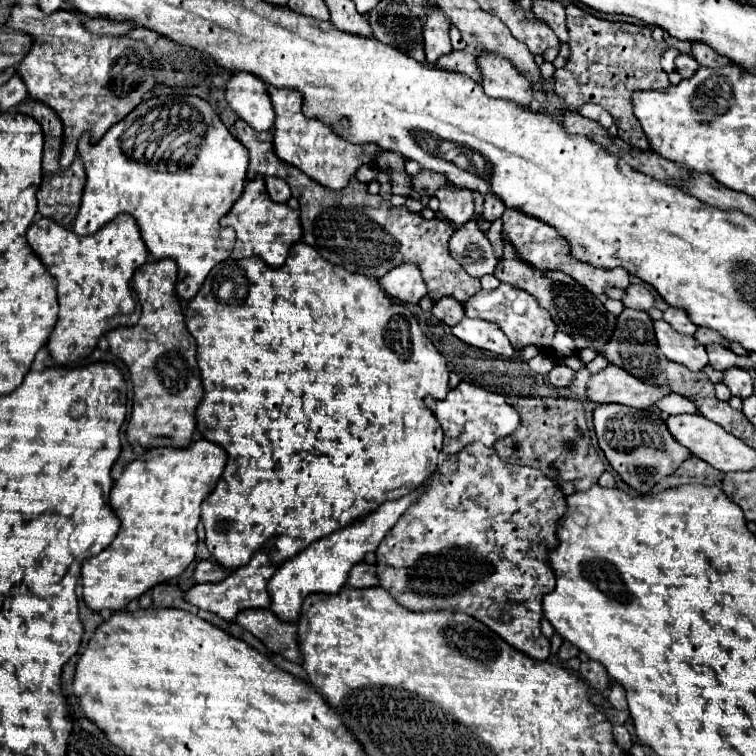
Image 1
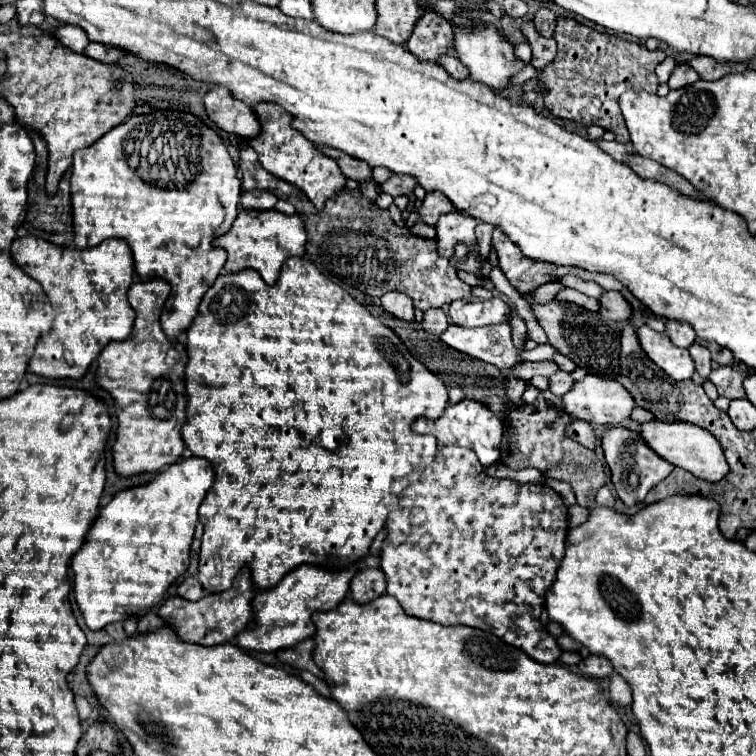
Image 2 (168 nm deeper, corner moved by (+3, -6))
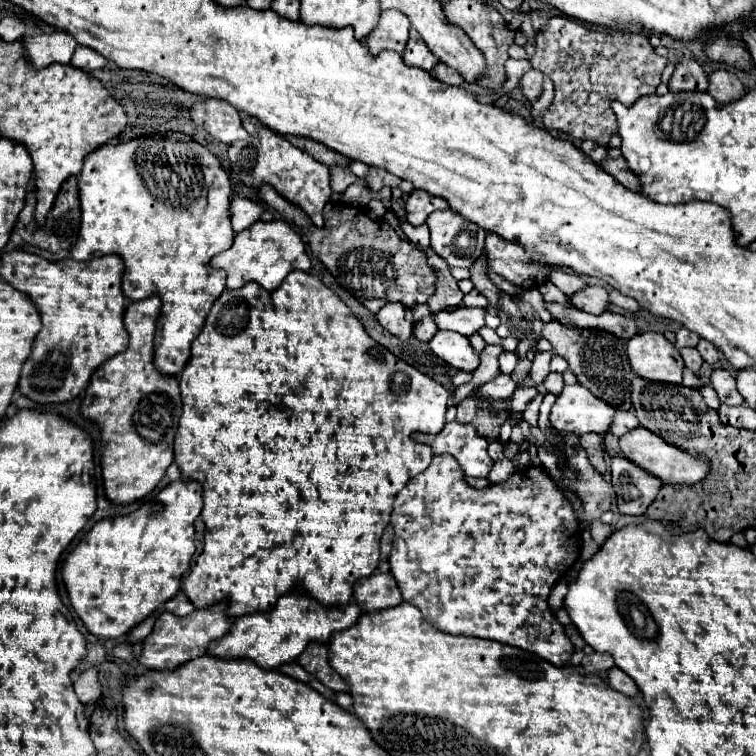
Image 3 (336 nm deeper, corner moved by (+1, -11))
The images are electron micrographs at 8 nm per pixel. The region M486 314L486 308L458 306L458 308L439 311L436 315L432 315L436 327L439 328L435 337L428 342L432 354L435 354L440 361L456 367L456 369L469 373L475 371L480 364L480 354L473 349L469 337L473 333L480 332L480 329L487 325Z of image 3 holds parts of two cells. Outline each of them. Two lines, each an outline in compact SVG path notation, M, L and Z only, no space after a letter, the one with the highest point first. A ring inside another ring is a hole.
M458 306L458 308L439 311L432 317L439 330L455 331L469 338L487 325L486 314L486 308Z
M439 330L428 345L436 358L456 369L471 373L479 367L480 354L473 349L471 341L465 335L455 331Z

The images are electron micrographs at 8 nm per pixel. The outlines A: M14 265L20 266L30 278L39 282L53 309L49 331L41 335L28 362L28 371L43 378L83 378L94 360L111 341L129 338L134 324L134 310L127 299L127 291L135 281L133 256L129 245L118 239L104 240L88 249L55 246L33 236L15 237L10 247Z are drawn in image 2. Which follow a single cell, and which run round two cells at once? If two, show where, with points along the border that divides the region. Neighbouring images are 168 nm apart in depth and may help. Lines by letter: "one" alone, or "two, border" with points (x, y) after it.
A: one

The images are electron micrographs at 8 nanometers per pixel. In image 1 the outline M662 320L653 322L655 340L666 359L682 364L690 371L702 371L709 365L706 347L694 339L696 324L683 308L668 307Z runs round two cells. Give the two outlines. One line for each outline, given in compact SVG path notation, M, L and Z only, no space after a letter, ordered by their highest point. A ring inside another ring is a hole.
M668 307L665 310L663 319L668 322L676 332L681 332L681 334L693 335L696 333L696 324L690 320L688 312L683 308Z
M664 319L653 322L655 340L666 359L682 364L690 371L702 371L709 365L706 347L694 335L676 332Z

